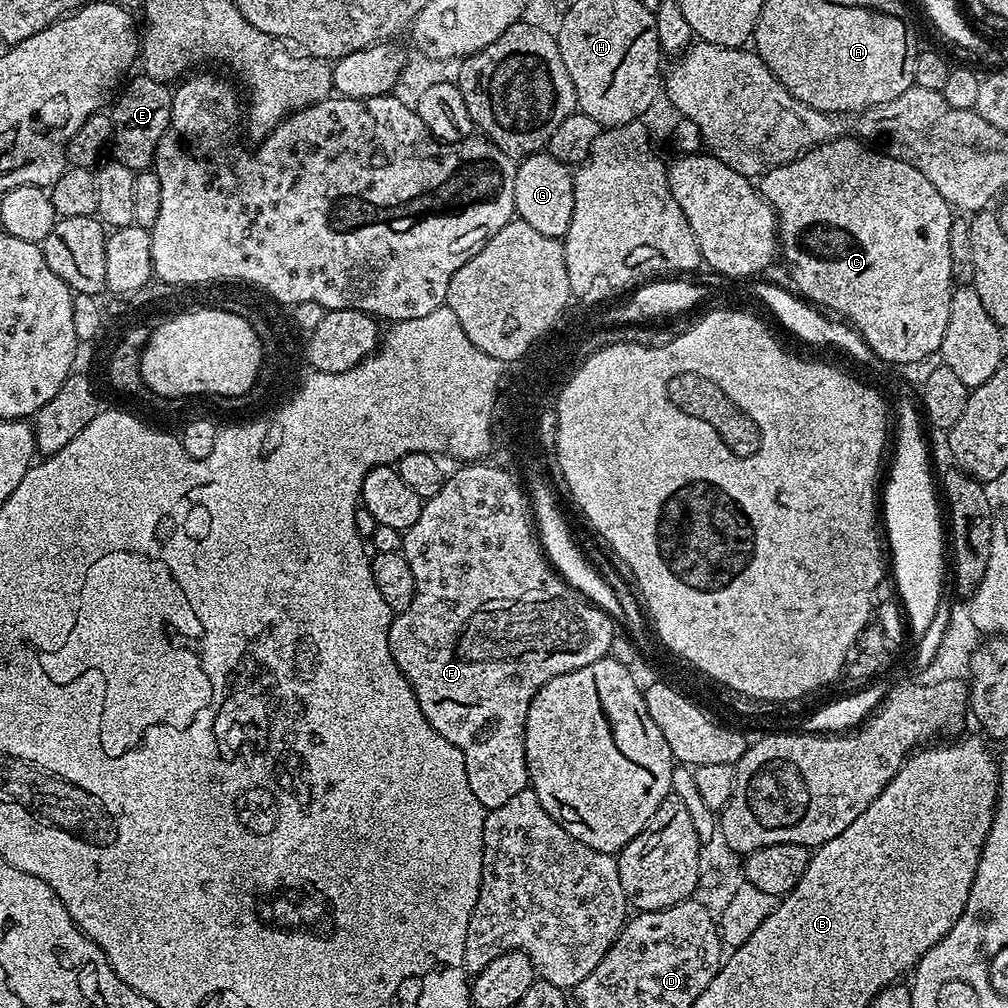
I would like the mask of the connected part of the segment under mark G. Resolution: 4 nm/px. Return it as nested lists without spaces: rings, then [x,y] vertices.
[[[546,150],[525,156],[516,164],[514,174],[515,215],[524,220],[526,226],[534,226],[538,234],[560,240],[568,232],[574,210],[573,175],[573,169],[569,165],[558,162],[558,158]]]

